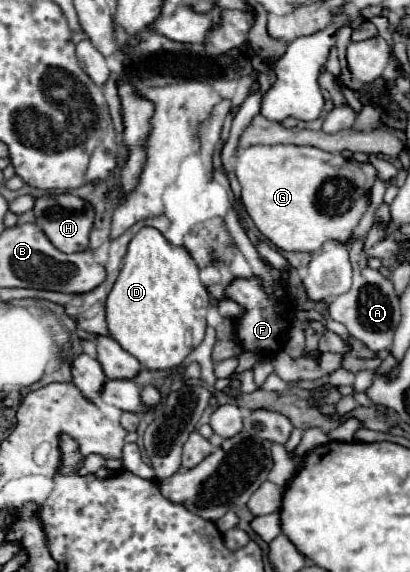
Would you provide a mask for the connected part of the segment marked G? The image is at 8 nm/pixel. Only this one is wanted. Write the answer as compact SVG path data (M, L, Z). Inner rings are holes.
M251 145L251 147L245 147L239 151L239 157L237 157L237 165L235 165L235 175L239 179L239 185L241 185L241 191L243 191L243 203L245 203L245 209L249 213L249 217L253 219L255 227L273 243L277 245L279 249L283 251L299 251L299 253L317 253L321 249L321 245L325 241L341 241L341 243L349 243L351 235L353 235L353 229L359 225L361 217L365 215L367 211L367 205L369 205L369 191L373 187L373 183L377 181L377 169L371 165L371 163L361 163L361 161L355 161L355 159L345 159L341 155L333 155L329 151L323 151L323 149L317 149L317 147L311 147L311 145Z

